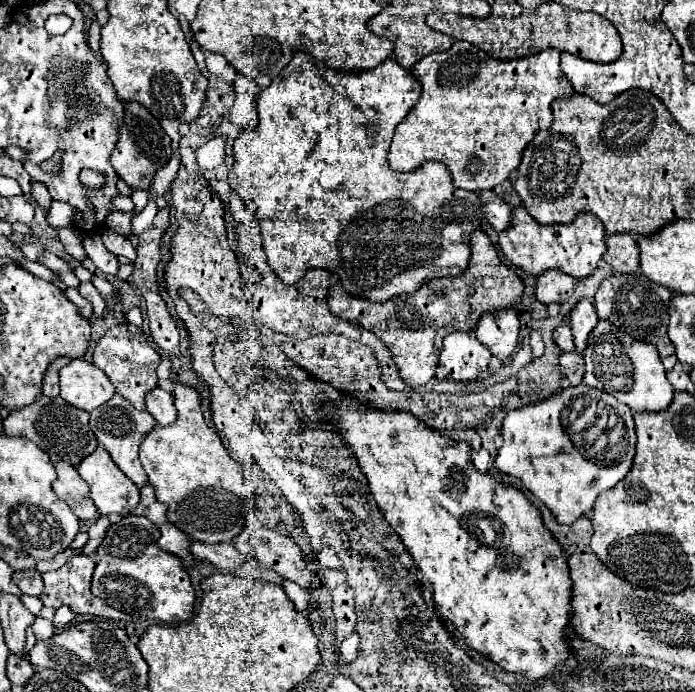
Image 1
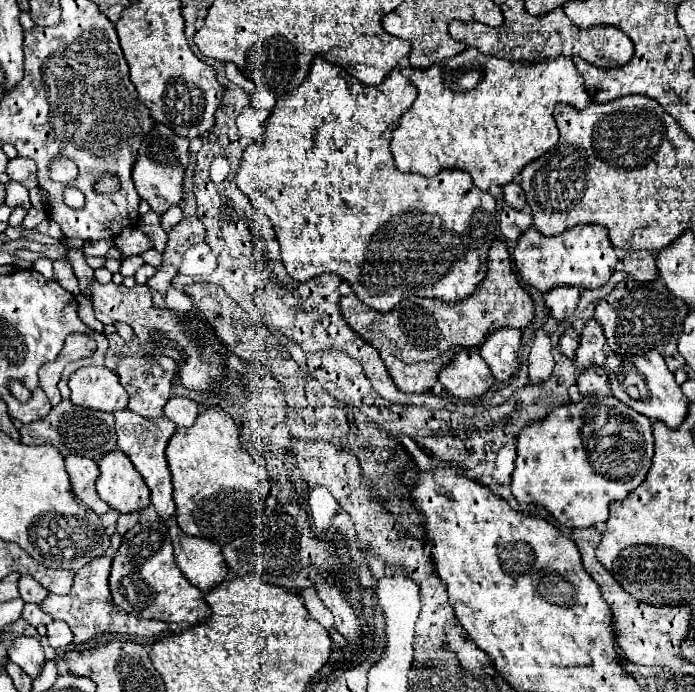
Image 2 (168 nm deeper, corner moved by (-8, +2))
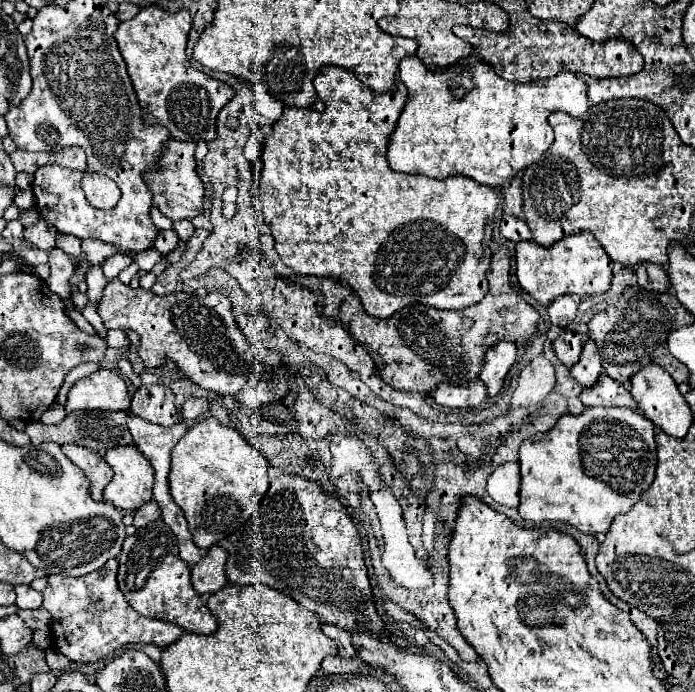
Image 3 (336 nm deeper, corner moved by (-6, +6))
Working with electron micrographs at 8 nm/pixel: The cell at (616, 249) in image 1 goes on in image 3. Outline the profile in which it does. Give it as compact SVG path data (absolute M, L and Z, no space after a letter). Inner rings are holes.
M638 264L636 268L636 276L638 276L638 284L646 290L652 292L666 292L670 288L670 280L668 274L662 266L658 264Z

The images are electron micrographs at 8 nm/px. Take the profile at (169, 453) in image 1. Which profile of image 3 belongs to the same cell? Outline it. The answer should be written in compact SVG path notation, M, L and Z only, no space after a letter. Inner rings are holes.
M216 418L200 420L178 440L170 456L170 474L168 474L170 496L182 508L196 546L210 548L222 542L222 536L224 538L230 536L240 528L240 524L250 520L250 516L256 512L260 500L268 490L268 468L270 468L268 460L256 448L252 448L240 436L240 432L218 422Z

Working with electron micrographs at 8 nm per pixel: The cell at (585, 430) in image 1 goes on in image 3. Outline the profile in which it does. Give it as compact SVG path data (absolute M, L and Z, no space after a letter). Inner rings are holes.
M586 408L580 416L572 416L572 414L564 414L558 424L542 434L542 438L528 438L522 446L520 446L520 476L522 476L522 488L520 488L520 506L518 512L522 516L522 520L526 522L544 522L544 520L556 520L556 522L566 522L572 524L574 528L578 528L584 534L604 534L610 528L610 522L614 520L614 516L628 512L640 498L642 492L646 492L654 480L654 472L656 472L656 442L654 442L654 424L642 416L640 412L634 412L630 408Z

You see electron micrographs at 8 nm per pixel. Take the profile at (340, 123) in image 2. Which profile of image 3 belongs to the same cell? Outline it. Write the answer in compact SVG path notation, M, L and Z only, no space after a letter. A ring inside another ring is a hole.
M334 66L334 68L320 70L318 78L314 80L314 88L316 88L318 98L324 104L324 112L316 112L312 108L284 108L282 118L272 126L272 132L266 138L262 170L258 176L258 198L262 202L266 224L270 226L272 236L274 236L274 248L280 254L282 262L300 274L336 278L340 282L350 284L352 290L360 296L364 310L374 318L390 318L394 312L410 304L426 304L440 310L462 310L472 304L478 304L488 292L486 272L490 268L490 258L492 258L490 242L492 242L492 232L494 232L494 212L498 206L498 198L494 190L474 180L468 180L466 176L448 176L446 180L432 180L428 176L422 176L422 180L418 180L418 176L414 174L400 174L400 172L390 170L388 160L386 160L386 148L396 128L396 122L398 122L396 118L406 104L406 88L400 84L400 80L396 80L394 92L386 92L386 94L372 92L352 72Z

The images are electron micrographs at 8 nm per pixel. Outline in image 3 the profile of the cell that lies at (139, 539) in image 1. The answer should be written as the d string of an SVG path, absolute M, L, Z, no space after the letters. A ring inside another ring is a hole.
M162 520L150 522L146 528L140 528L136 534L126 538L120 554L118 586L124 592L128 604L148 618L180 624L192 634L208 636L216 632L216 618L192 588L190 568L178 556L178 540Z

